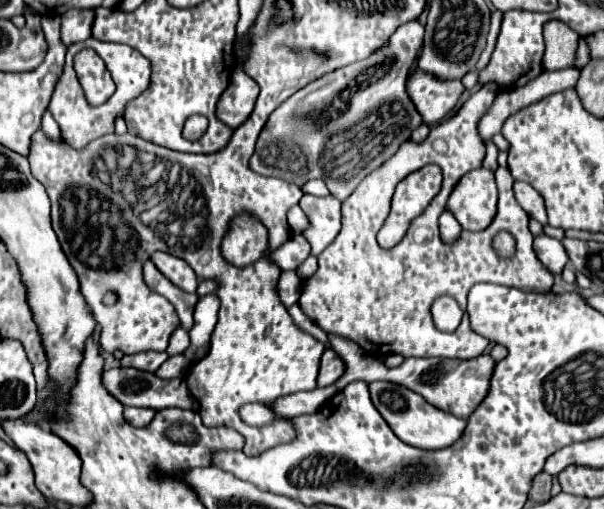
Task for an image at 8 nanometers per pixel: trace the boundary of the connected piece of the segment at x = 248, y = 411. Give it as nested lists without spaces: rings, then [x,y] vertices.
[[[257,402],[255,404],[245,404],[239,410],[239,414],[241,414],[241,420],[251,424],[251,426],[265,426],[265,424],[271,424],[275,420],[273,410],[269,410],[263,404],[257,404]]]

